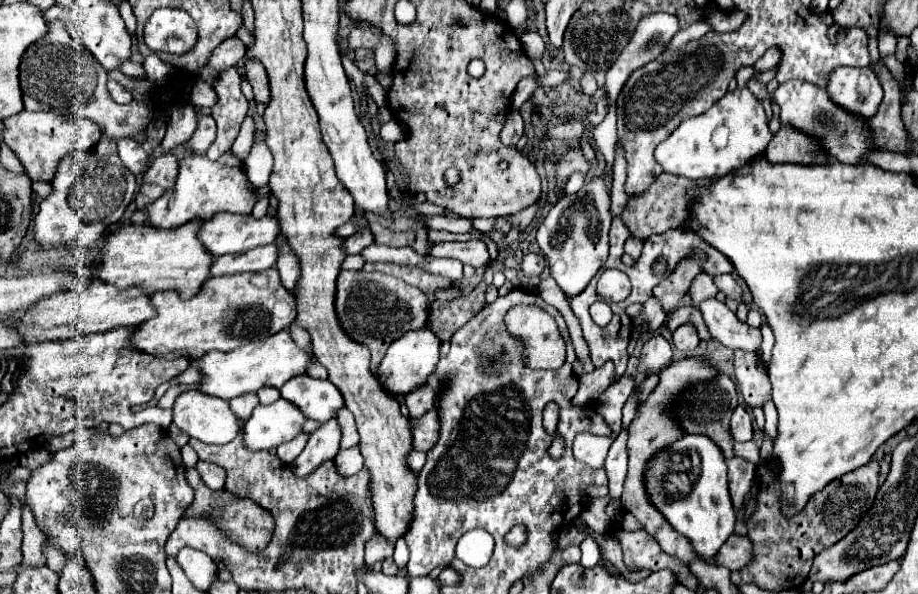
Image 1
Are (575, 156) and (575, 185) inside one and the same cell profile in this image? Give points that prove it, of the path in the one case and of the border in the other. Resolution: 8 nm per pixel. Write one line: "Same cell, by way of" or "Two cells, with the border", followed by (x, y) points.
Two cells, with the border (564, 193), (566, 183), (568, 182), (569, 176), (573, 172), (582, 171), (582, 173), (587, 173)

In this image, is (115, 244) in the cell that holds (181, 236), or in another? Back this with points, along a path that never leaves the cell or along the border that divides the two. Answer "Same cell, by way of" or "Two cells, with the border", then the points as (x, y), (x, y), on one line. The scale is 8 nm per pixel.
Same cell, by way of (149, 251)

